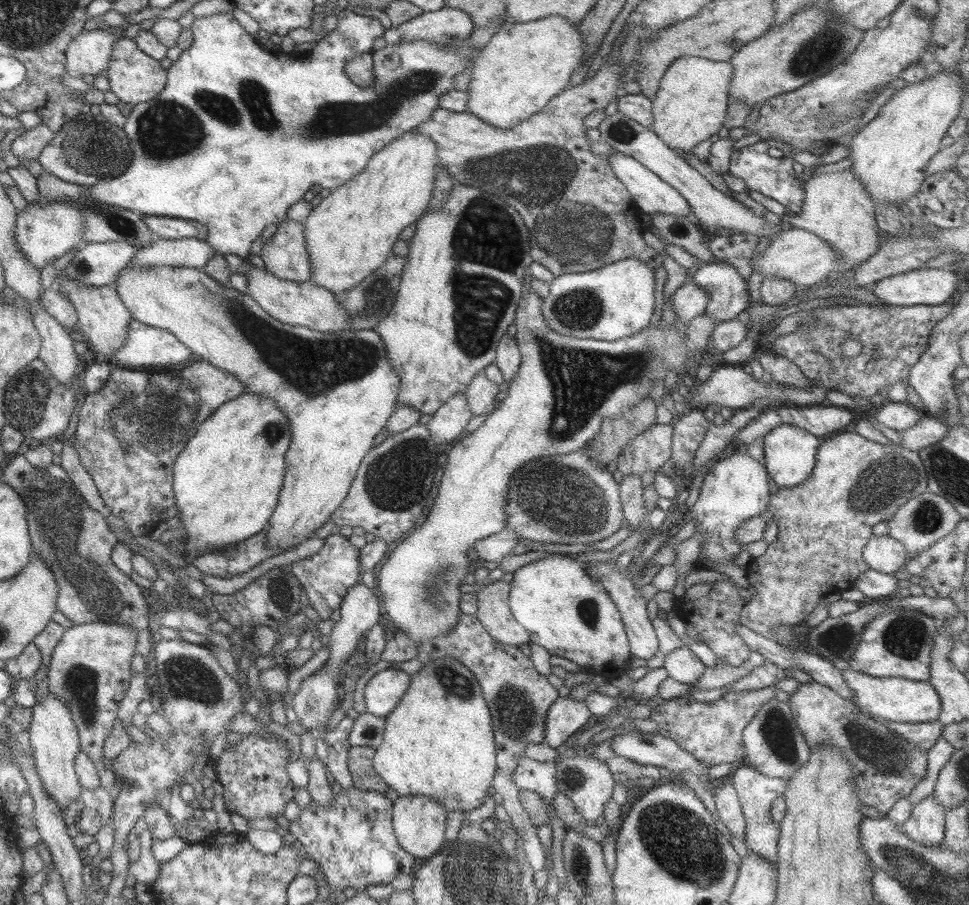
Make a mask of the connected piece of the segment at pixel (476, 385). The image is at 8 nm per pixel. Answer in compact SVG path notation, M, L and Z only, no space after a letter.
M481 372L473 375L463 395L467 399L467 407L471 416L483 414L487 416L496 407L495 394L499 392L498 385L487 380Z

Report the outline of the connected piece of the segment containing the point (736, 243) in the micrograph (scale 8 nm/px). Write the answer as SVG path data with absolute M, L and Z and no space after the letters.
M732 233L729 237L717 235L710 240L711 252L721 261L730 264L735 271L748 280L752 270L749 258L762 240L753 234Z

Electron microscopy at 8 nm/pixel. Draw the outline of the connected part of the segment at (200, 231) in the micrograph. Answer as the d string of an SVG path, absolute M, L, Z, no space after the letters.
M144 216L143 222L159 239L177 240L183 237L191 237L192 239L205 240L207 237L207 228L195 221Z

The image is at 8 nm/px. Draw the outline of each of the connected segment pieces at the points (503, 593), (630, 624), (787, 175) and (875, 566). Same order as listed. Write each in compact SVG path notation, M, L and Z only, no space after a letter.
M493 575L492 583L483 586L483 588L481 588L481 590L479 590L477 593L474 593L472 595L477 600L477 610L476 610L476 615L475 615L476 619L482 625L482 628L485 630L485 633L489 637L493 638L493 640L496 640L497 642L500 642L501 644L506 644L506 645L511 645L511 646L517 647L520 644L529 643L530 637L529 637L529 634L519 624L515 623L515 620L512 618L512 615L510 614L510 610L508 607L508 594L509 594L510 588L511 588L510 583L506 583L505 581L500 580L498 578L498 576L497 576L497 581L494 581L494 575Z
M607 562L589 564L587 575L598 580L603 585L603 589L607 591L609 599L613 601L615 608L618 610L621 623L624 627L624 634L627 638L630 656L648 661L657 650L658 640L654 634L651 621L646 618L646 601L641 596L639 588L636 588L635 584L629 578L625 578L621 572L615 571Z
M757 142L751 146L743 146L738 150L732 150L729 156L729 167L727 173L735 178L739 178L749 190L759 192L761 196L767 196L775 202L779 202L783 206L785 212L791 214L799 214L801 204L803 204L804 188L802 187L802 178L799 178L791 168L793 164L792 158L789 158L789 150L785 148L781 158L770 158L767 155L769 148L767 142Z
M871 535L863 546L863 563L875 572L891 575L906 565L903 546L887 535Z

